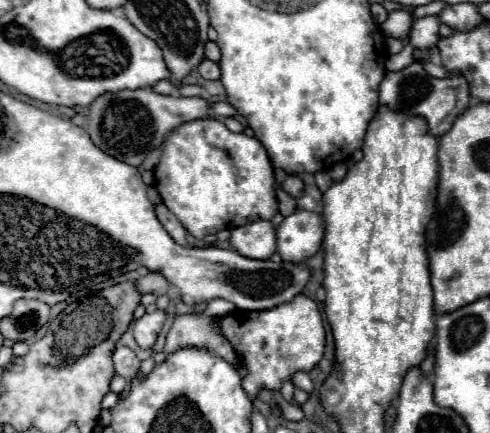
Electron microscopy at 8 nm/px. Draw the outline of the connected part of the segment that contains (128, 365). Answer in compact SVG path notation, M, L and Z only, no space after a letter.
M116 345L116 349L114 349L114 355L112 355L112 359L114 359L114 371L118 373L118 375L122 375L124 379L132 379L132 375L140 369L140 359L136 357L136 353L130 349L130 347L126 347L126 345Z

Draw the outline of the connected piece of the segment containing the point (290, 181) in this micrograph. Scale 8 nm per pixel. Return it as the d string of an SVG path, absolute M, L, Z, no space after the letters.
M288 175L286 181L282 183L282 189L284 189L286 193L294 195L294 197L300 197L300 195L302 195L302 189L304 189L304 183L302 183L302 179L296 177L296 175Z

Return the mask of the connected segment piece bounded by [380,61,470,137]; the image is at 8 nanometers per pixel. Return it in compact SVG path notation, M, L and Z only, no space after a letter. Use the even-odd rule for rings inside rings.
M416 61L410 67L396 71L396 73L386 73L384 81L380 83L380 103L388 105L394 111L404 111L404 113L414 113L422 115L426 119L432 119L430 133L436 137L442 137L448 133L456 117L470 105L470 91L464 75L448 75L444 79L430 77L422 65Z

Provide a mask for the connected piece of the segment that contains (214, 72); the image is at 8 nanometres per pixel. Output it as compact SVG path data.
M204 57L204 61L200 61L200 65L198 65L198 73L200 73L204 79L212 79L212 81L220 79L220 67L218 67L218 63L208 61L206 57Z

